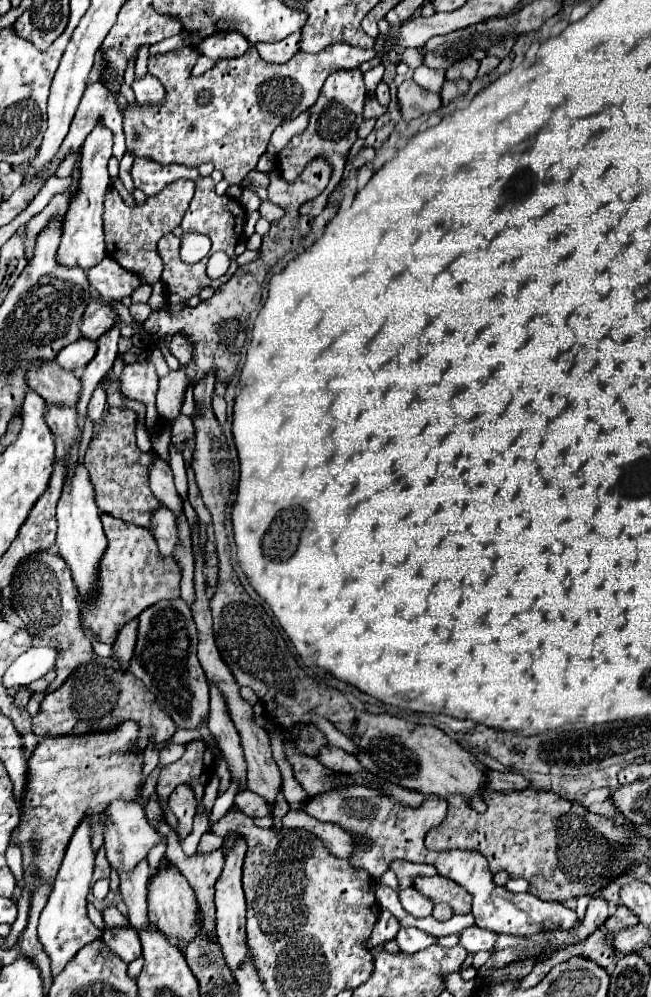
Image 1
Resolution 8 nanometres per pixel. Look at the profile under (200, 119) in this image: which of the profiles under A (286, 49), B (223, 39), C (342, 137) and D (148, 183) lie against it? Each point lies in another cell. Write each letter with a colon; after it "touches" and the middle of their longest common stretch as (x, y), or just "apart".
A: touches (272, 62)
B: touches (235, 56)
C: touches (326, 79)
D: touches (166, 163)

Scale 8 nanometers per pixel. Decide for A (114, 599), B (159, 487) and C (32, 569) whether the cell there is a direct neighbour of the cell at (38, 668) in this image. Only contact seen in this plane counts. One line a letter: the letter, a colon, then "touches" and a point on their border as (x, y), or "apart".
A: apart
B: apart
C: touches (55, 656)

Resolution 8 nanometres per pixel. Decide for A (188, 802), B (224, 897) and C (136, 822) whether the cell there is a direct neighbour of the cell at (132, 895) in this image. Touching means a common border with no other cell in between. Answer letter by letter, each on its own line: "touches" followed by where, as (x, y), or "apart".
A: apart
B: apart
C: touches (133, 868)

